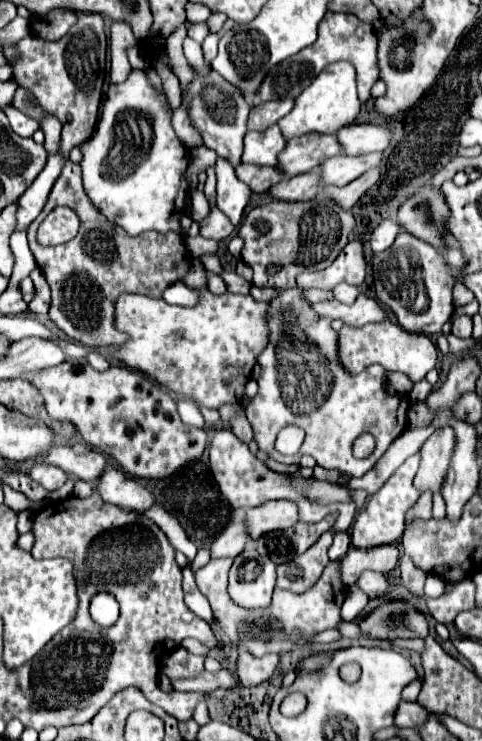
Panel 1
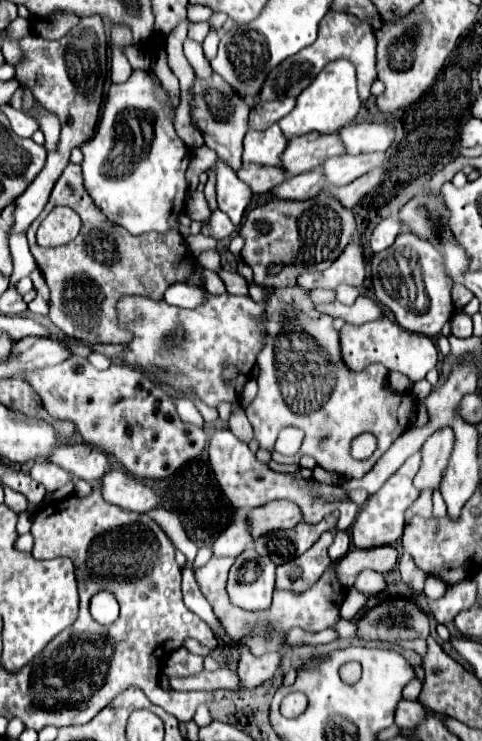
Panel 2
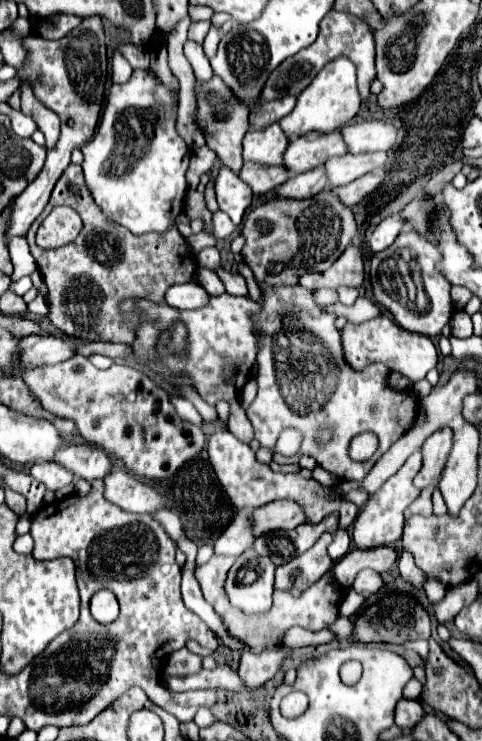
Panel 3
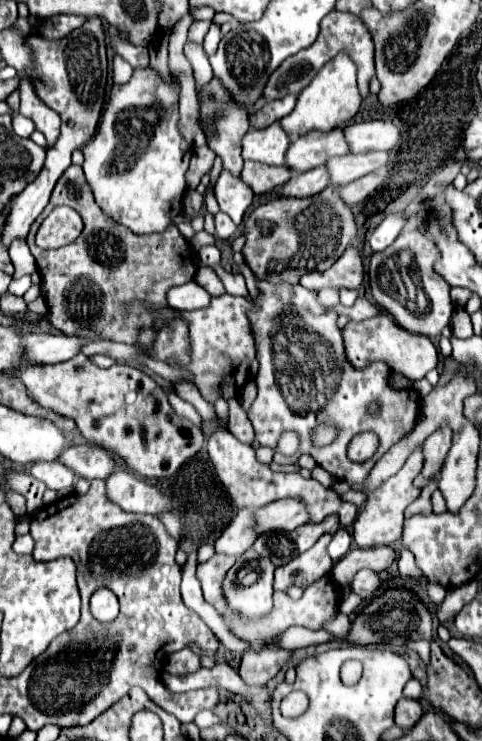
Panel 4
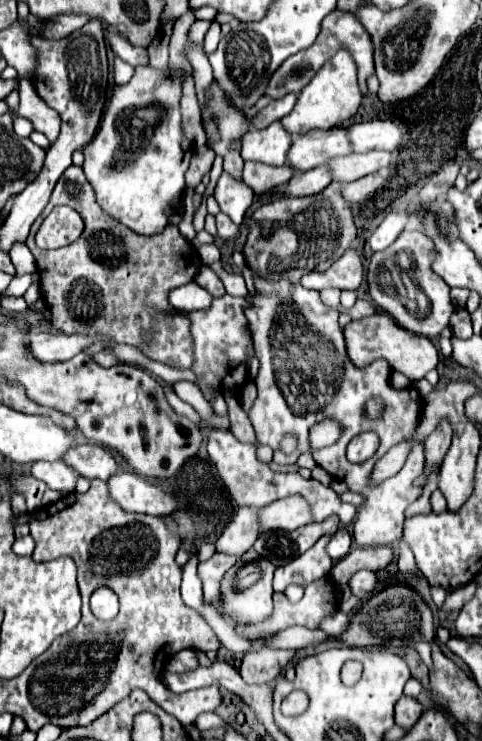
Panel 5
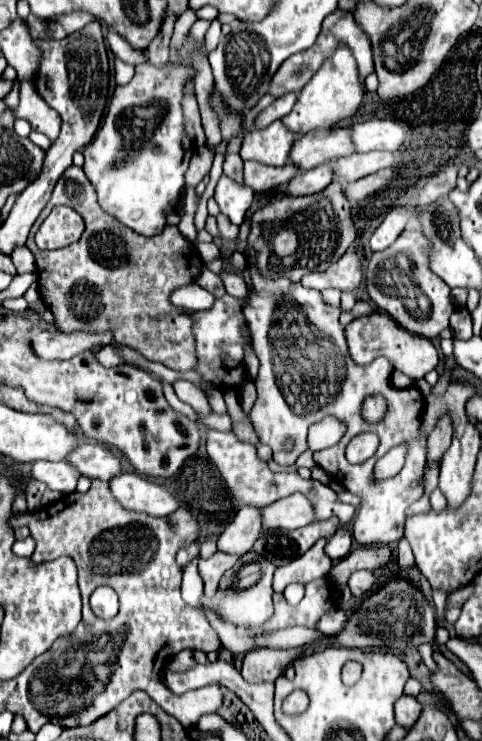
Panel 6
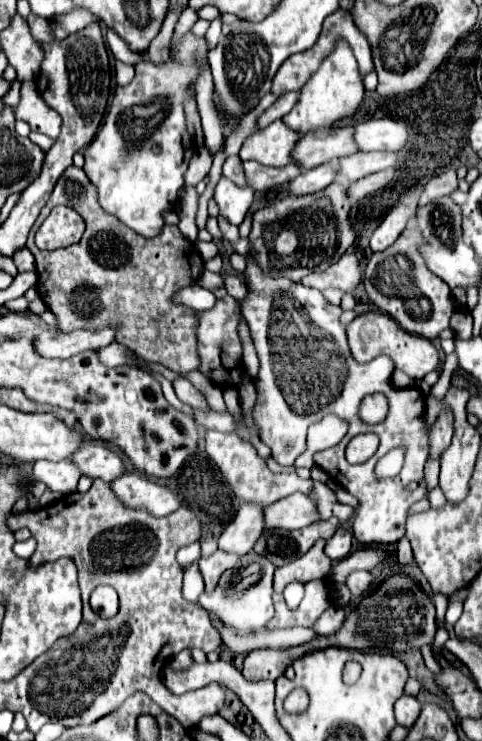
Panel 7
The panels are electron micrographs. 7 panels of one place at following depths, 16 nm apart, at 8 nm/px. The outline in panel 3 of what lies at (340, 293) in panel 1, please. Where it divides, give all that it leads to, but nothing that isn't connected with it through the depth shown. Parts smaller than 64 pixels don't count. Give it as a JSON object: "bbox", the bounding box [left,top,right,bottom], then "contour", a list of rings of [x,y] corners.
{"bbox":[336,286,358,306],"contour":[[[342,286],[340,290],[336,290],[338,292],[338,300],[342,302],[342,304],[346,304],[346,306],[352,306],[354,304],[354,300],[358,298],[358,290],[356,288],[348,288],[348,286]]]}

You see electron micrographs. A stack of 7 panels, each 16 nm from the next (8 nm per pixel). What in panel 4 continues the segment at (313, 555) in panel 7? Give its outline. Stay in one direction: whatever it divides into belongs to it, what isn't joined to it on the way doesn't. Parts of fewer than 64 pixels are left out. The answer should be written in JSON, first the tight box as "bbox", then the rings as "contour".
{"bbox":[274,536,334,590],"contour":[[[322,536],[308,552],[300,554],[296,560],[278,566],[276,568],[276,578],[274,578],[274,588],[276,590],[286,590],[290,586],[306,588],[308,584],[320,580],[328,570],[332,570],[334,562],[330,560],[326,546],[330,544],[332,536]]]}

